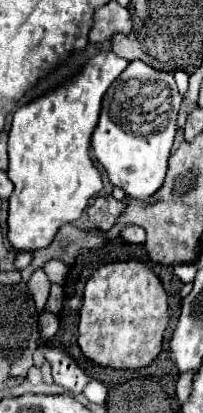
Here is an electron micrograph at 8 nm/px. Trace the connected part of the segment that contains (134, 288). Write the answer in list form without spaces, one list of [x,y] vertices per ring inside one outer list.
[[[139,260],[111,262],[95,270],[85,286],[79,320],[79,348],[101,366],[143,368],[161,352],[167,322],[167,294],[153,270]]]

